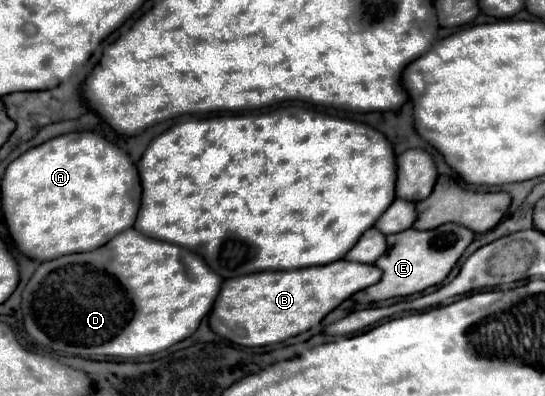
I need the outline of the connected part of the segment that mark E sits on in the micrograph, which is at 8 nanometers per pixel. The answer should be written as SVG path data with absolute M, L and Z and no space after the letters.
M443 224L441 228L429 230L429 232L413 232L413 228L387 236L387 252L375 262L377 268L381 268L383 276L377 284L361 290L353 296L355 302L381 302L389 298L401 298L411 296L417 292L423 292L429 286L441 284L451 268L457 264L459 256L465 252L465 248L471 244L473 232L467 228L461 228L457 224Z

